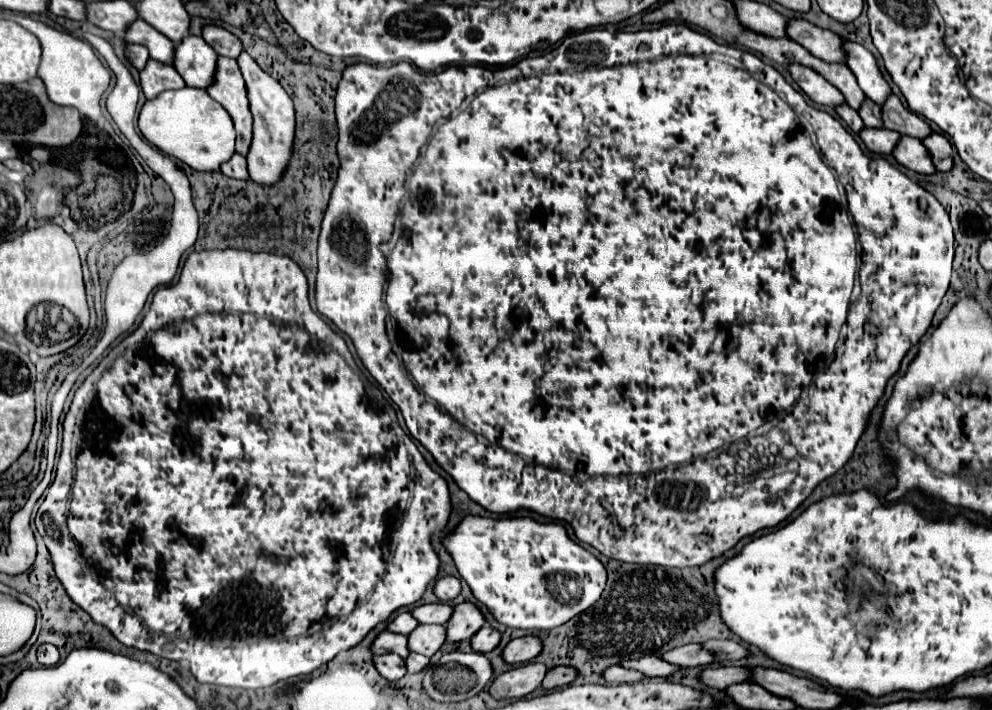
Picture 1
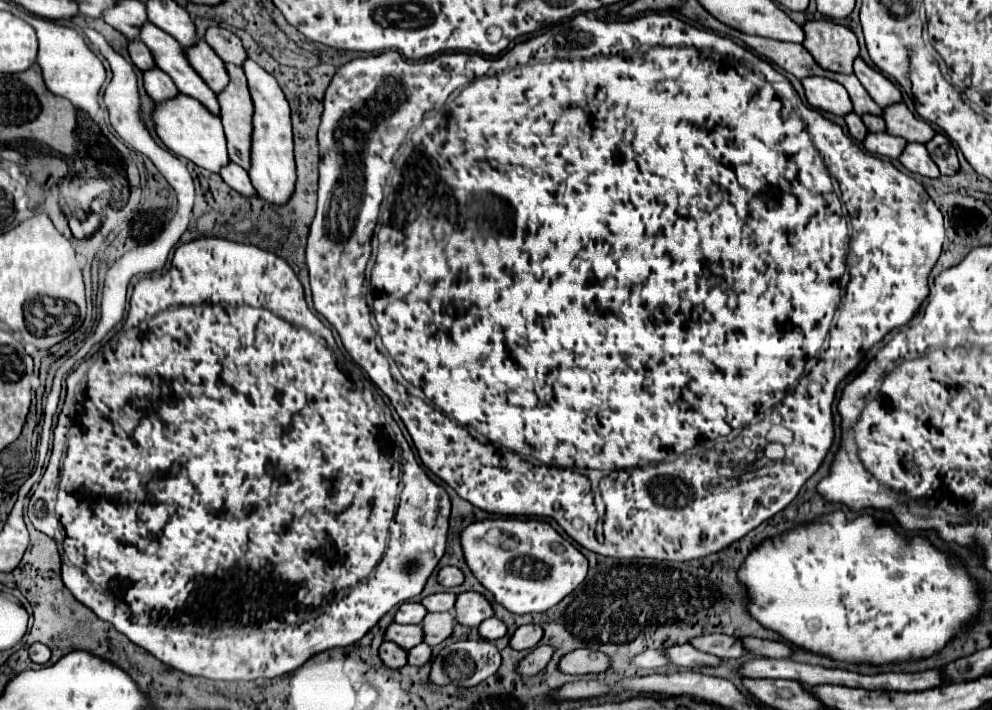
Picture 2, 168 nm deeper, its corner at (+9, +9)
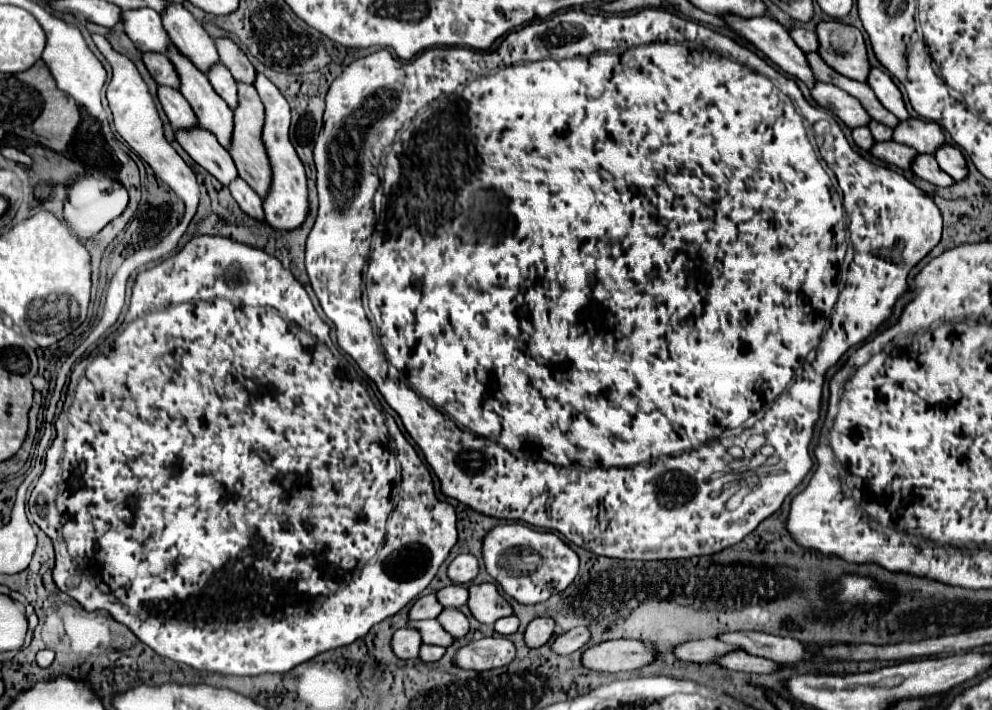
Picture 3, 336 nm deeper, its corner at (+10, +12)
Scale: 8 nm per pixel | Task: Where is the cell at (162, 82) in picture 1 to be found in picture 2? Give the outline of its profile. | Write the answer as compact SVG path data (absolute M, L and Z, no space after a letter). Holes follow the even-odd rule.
M162 69L144 71L144 87L146 87L146 93L148 93L156 103L174 99L174 97L178 95L178 89L176 89L174 81L172 81Z

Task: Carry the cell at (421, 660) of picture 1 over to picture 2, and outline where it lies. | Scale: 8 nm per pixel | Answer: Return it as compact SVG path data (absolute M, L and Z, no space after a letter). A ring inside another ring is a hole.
M420 643L418 647L408 651L408 663L410 665L426 665L432 657L432 647L426 643Z

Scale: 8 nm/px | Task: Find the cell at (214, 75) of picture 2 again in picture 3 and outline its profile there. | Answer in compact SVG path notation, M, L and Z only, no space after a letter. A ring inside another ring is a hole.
M213 64L213 68L209 68L209 82L215 88L215 92L229 104L229 108L237 106L237 84L231 76L231 72L221 64Z

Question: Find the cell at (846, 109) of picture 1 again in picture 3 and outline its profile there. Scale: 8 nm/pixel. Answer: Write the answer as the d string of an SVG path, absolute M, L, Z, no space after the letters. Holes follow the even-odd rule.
M857 126L857 128L853 128L853 140L855 140L855 144L857 144L859 148L863 148L863 150L869 150L869 148L873 146L873 142L875 142L867 126Z

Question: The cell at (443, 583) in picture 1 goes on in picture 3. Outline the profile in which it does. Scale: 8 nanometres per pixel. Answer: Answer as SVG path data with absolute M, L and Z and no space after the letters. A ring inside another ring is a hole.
M459 554L447 568L447 576L455 582L455 584L467 584L477 576L479 570L479 562L475 556L471 554Z

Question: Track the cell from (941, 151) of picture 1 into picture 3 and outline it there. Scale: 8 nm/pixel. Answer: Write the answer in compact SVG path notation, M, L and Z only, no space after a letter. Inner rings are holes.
M943 144L935 152L935 160L941 166L941 170L947 172L953 180L963 180L967 176L967 164L965 164L965 158L959 148L955 148L951 144Z

